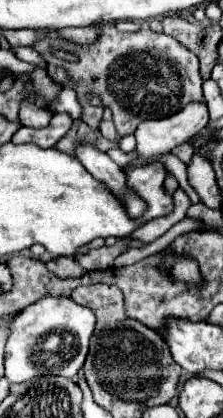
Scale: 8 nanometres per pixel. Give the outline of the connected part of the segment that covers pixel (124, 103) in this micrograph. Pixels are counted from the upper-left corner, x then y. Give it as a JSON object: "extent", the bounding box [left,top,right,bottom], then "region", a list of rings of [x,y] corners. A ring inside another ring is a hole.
{"extent":[34,25,204,137],"region":[[[106,25],[96,45],[92,47],[58,47],[54,43],[56,37],[44,37],[40,43],[34,45],[36,51],[42,53],[46,63],[64,67],[74,79],[78,79],[78,69],[86,69],[88,75],[80,79],[76,87],[78,101],[84,107],[82,121],[86,121],[92,129],[100,127],[102,121],[102,105],[108,105],[114,113],[112,121],[120,137],[130,135],[136,131],[138,123],[146,119],[164,119],[166,115],[178,113],[192,101],[204,101],[202,95],[202,77],[198,71],[198,57],[180,45],[176,39],[164,33],[152,33],[150,29],[142,29],[136,33],[120,33],[114,25]],[[54,49],[70,51],[78,57],[76,63],[58,59]],[[96,77],[96,79],[94,79]],[[98,95],[102,105],[90,105],[88,97]]]}

